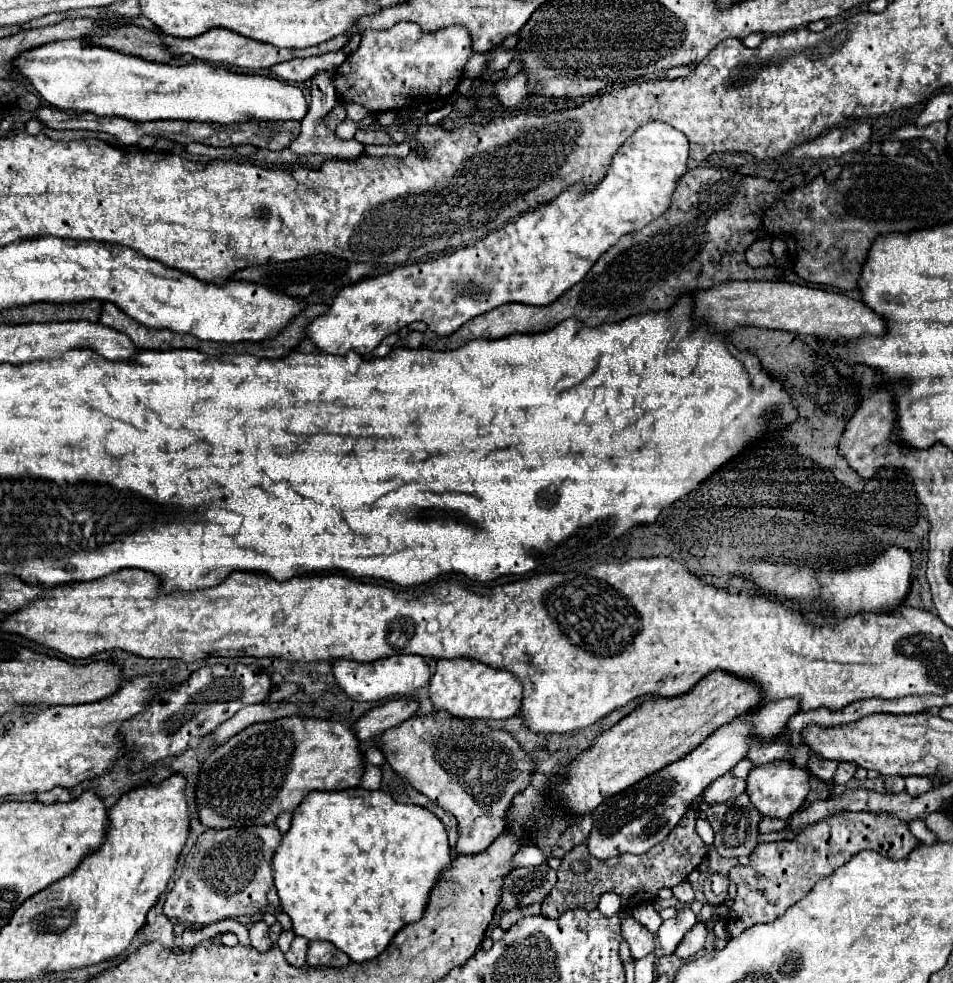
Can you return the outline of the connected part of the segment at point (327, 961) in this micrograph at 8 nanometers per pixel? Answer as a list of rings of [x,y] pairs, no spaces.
[[[309,942],[307,964],[309,966],[347,966],[351,958],[331,946],[329,942]]]

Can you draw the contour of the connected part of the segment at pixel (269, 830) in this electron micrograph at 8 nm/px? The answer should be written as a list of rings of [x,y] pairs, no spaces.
[[[275,824],[271,826],[253,826],[253,830],[245,828],[209,828],[197,838],[197,844],[185,858],[185,866],[175,886],[165,896],[163,912],[171,920],[181,920],[193,926],[207,926],[225,918],[243,918],[257,912],[263,912],[267,906],[267,890],[273,886],[271,860],[281,842],[281,832]]]

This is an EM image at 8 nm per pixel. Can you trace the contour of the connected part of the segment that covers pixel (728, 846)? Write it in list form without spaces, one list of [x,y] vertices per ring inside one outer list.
[[[743,792],[739,798],[715,806],[701,802],[701,812],[705,812],[713,832],[715,850],[723,858],[749,856],[759,844],[759,822],[763,816],[755,810],[749,796]]]

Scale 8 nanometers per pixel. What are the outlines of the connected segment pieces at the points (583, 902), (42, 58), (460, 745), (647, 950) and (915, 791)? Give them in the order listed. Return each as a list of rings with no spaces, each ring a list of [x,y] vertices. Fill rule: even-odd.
[[[687,810],[687,814],[681,818],[681,822],[675,826],[675,830],[657,846],[647,852],[647,856],[625,856],[625,858],[611,858],[611,860],[597,860],[587,854],[587,842],[575,846],[571,852],[563,856],[563,864],[557,870],[557,884],[555,890],[543,900],[543,916],[547,918],[559,918],[565,910],[571,908],[585,908],[595,910],[599,904],[601,894],[615,892],[621,898],[621,908],[635,908],[639,902],[653,902],[657,898],[657,892],[661,888],[673,888],[679,882],[683,882],[691,870],[695,870],[703,858],[709,854],[709,846],[703,844],[699,834],[695,832],[695,822],[699,818],[699,810]],[[573,860],[587,860],[591,864],[589,872],[585,874],[573,874],[571,862]]]
[[[59,40],[47,46],[37,46],[27,54],[19,54],[13,70],[21,74],[33,88],[55,108],[65,112],[93,112],[99,116],[121,116],[127,120],[197,120],[197,122],[247,122],[247,120],[303,120],[307,114],[303,90],[295,84],[279,82],[259,74],[239,74],[215,68],[207,62],[191,62],[183,66],[149,62],[139,56],[115,52],[95,46],[87,40]]]
[[[441,710],[413,716],[397,728],[385,730],[375,738],[375,746],[415,790],[457,818],[459,842],[455,854],[479,854],[491,846],[507,826],[511,798],[527,786],[535,772],[535,760],[527,758],[519,742],[505,730],[491,730],[485,722],[451,718]]]
[[[633,916],[621,920],[621,932],[623,932],[623,938],[629,942],[631,956],[635,960],[645,958],[655,952],[655,934],[643,928]]]
[[[907,776],[905,782],[907,782],[905,790],[907,790],[911,796],[919,796],[919,794],[931,790],[931,780],[929,780],[927,776]]]

